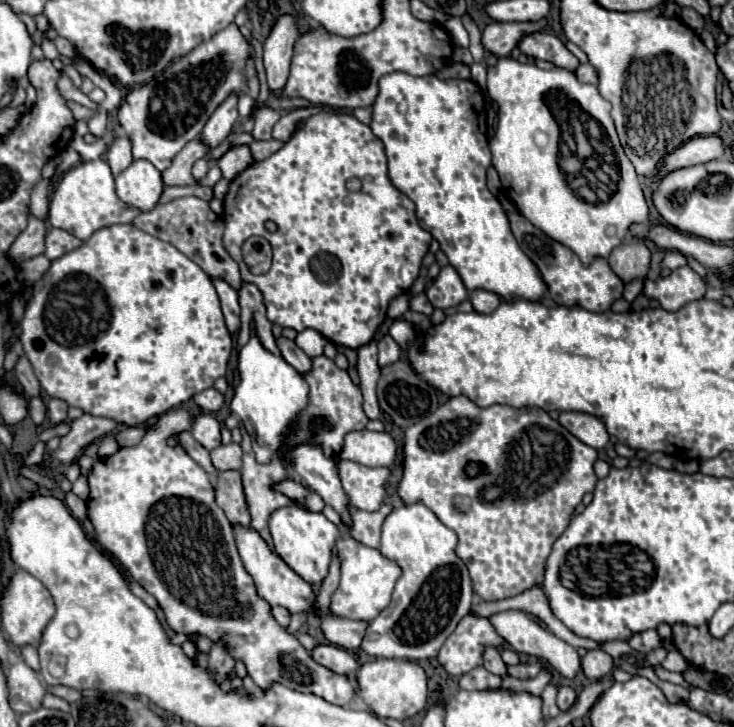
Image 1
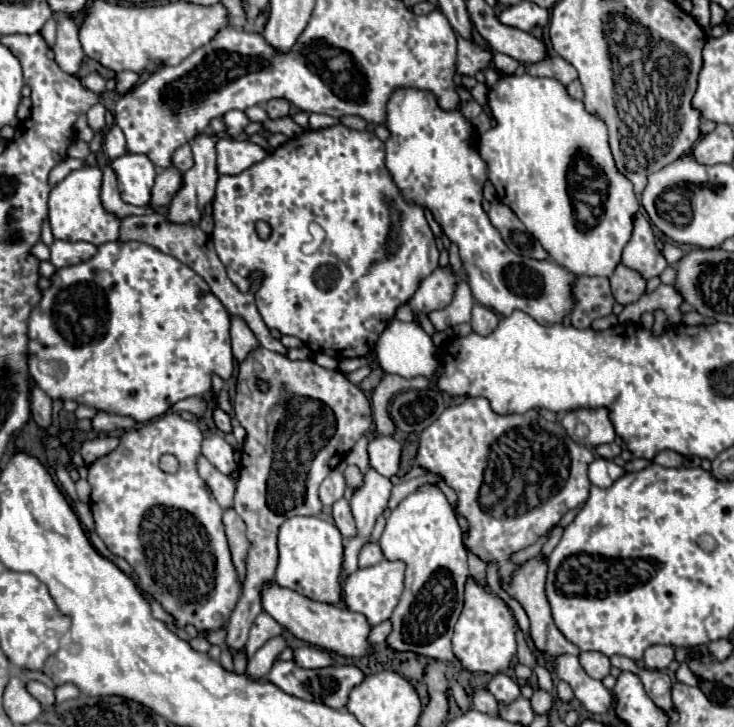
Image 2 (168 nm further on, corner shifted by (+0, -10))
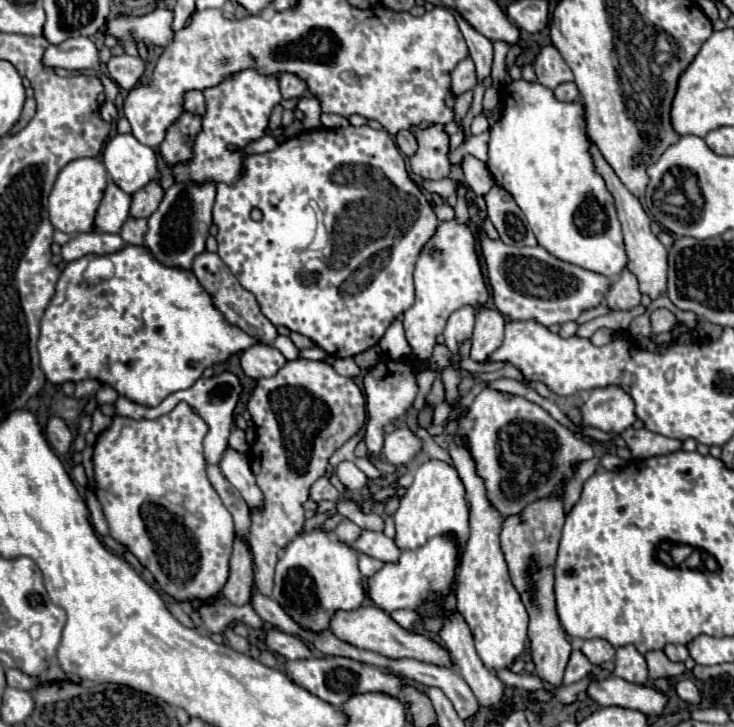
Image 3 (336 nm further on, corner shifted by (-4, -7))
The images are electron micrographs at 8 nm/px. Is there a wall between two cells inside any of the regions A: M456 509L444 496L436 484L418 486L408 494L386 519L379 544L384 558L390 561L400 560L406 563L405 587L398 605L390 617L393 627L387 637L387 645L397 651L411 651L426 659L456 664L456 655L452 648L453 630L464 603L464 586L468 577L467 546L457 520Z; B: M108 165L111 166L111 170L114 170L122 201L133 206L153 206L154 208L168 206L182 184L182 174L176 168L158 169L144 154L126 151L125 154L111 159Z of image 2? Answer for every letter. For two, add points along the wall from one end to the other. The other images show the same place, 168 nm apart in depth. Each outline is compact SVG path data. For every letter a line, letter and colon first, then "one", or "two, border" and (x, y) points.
A: one
B: two, border (158, 169), (150, 190), (149, 205)

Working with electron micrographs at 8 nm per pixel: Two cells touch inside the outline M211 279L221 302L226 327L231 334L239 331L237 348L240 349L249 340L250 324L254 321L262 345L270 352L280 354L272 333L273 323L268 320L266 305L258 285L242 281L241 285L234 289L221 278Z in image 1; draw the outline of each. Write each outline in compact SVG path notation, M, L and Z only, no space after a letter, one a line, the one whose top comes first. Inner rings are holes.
M211 278L212 284L221 302L222 313L229 332L236 333L241 328L241 309L238 301L238 291L221 278Z
M242 281L237 291L241 309L241 328L237 337L237 348L240 349L249 340L250 324L251 321L254 321L262 345L265 345L270 352L280 354L280 349L278 349L272 333L273 323L267 317L261 289L258 288L258 285Z

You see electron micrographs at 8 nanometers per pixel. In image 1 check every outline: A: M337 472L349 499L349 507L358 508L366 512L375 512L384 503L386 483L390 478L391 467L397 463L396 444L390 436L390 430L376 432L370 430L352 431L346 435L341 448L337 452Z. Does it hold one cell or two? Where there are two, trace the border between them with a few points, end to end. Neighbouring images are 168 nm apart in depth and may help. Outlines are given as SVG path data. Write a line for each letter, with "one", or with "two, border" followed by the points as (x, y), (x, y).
A: two, border (339, 459), (350, 459), (364, 465), (390, 467)

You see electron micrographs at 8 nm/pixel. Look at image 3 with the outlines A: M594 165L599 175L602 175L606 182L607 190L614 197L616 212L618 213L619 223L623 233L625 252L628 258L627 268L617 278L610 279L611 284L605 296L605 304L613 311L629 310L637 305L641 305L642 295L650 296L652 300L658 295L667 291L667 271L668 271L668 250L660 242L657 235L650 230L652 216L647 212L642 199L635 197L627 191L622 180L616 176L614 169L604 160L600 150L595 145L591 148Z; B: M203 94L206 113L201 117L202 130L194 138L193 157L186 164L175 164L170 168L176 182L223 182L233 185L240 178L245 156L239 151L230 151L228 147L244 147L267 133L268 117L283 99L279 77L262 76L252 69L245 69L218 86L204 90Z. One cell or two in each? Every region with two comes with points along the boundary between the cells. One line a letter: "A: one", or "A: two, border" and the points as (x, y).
A: two, border (627, 267), (637, 279), (639, 291), (642, 294)
B: one

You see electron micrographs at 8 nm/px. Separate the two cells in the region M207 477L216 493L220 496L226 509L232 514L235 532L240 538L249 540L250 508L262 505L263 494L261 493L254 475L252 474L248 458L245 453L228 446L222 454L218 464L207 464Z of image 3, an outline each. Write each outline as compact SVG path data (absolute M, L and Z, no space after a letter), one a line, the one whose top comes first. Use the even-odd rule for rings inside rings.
M228 446L217 465L220 466L224 477L230 481L231 486L234 486L235 490L246 500L248 507L254 508L262 505L263 494L256 486L256 481L245 453L240 453L240 451Z
M207 464L207 477L226 509L232 514L237 536L248 541L250 507L247 506L246 500L235 490L234 486L231 486L230 481L224 477L220 466L217 464Z

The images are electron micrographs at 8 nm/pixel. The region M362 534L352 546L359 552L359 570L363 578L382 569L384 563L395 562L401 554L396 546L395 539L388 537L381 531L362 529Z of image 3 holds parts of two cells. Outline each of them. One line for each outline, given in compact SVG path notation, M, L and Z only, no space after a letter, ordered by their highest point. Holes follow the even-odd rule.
M362 529L362 534L352 546L359 553L380 559L383 563L395 562L401 554L401 549L396 546L395 539L388 537L381 531Z
M359 553L359 570L363 578L370 578L371 575L382 569L382 566L384 566L384 563L380 559Z

